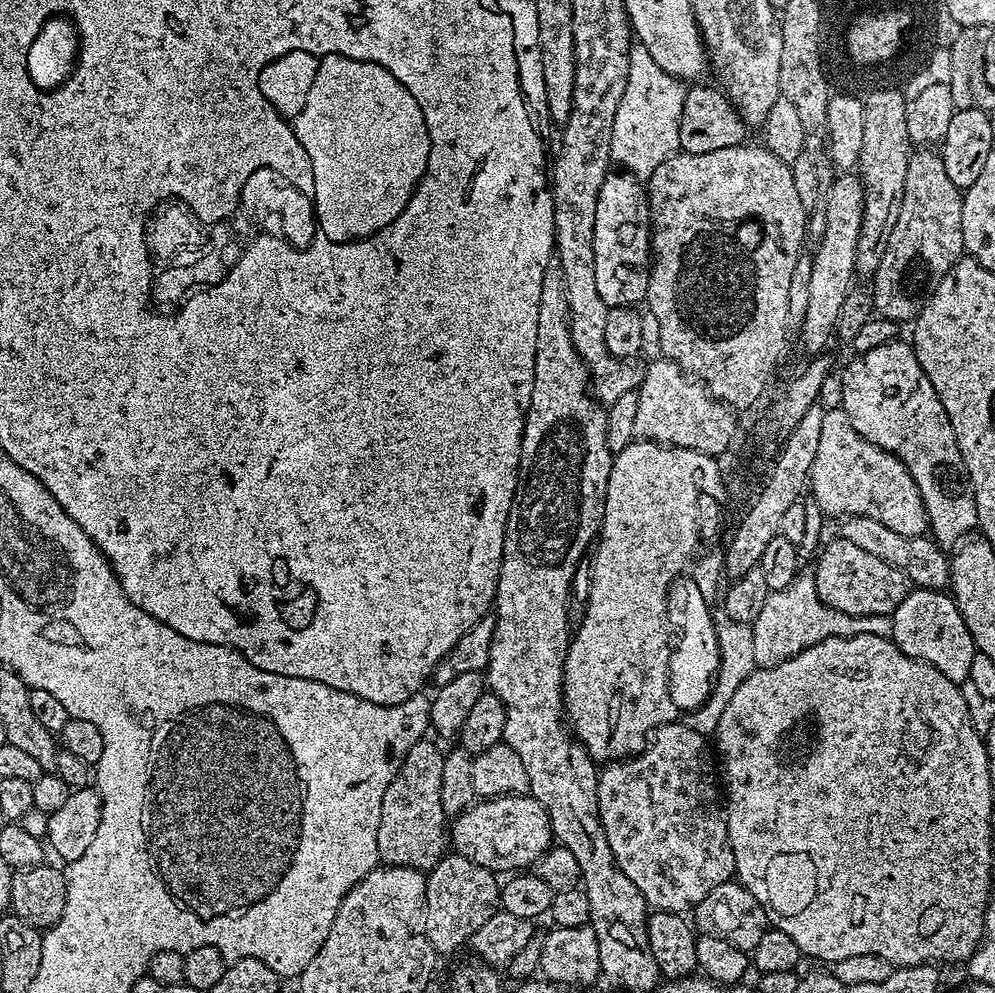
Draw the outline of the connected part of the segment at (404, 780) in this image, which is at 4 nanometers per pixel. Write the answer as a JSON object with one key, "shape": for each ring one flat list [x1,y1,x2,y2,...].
{"shape":[[425,738,410,746,396,777,390,786,386,786,386,794,382,794,376,854,385,865,413,868,427,874,446,854,446,814,442,810,442,762,445,753,440,752,435,742,435,739]]}

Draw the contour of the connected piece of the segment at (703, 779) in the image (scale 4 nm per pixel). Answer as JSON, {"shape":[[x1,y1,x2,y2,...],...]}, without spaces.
{"shape":[[673,722,664,724,657,728,650,737,650,743,644,751,627,759,608,762,599,769,598,772,598,810,600,811,600,821,606,834,606,842,610,842,610,850,626,878,638,886,642,898,648,904,649,909,658,912,679,912,681,914,691,913,714,890,714,886,722,886,733,879,736,867,734,866,734,854,730,850,728,841,728,827,724,817,721,797,718,795,718,776,712,773,712,764,714,768,714,756,710,751,710,744,705,737,700,736,692,728,691,723]]}

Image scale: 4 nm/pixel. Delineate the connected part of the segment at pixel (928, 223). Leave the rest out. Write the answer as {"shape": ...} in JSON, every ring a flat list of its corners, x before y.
{"shape":[[921,147,908,157,902,210,886,242,886,254,870,280,875,315,897,322,915,321,932,289,964,255,961,189,950,182,939,151]]}

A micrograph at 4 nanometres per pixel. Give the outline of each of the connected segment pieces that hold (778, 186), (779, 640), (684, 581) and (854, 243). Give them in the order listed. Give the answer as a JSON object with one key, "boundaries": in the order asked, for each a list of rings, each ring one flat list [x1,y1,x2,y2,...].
{"boundaries":[[[742,143,722,150,710,150,710,154,686,154,677,151,676,155,666,158,666,162,662,162,662,166,658,166,646,181,651,260,646,308,658,318,661,330,659,355,663,359,672,360,689,376,696,377,717,400,724,401,733,410,750,407,767,390,768,379,771,378,772,371,784,352,784,331,789,331,790,328,787,316,788,289,796,260,804,248,802,242,806,240,807,235,808,210,798,199,798,190,794,187,794,174,790,165,774,158,774,154,770,154,766,147,748,147,747,143]],[[798,574,790,586,782,586,782,590,769,592,766,602,762,602,758,618,752,620,754,662,757,668,769,668,778,662,786,662,786,658,794,658,802,650,818,642,826,642,826,638,850,638,858,634,891,637,891,616,855,616,834,610,826,606,822,598,818,598,815,575,804,575]],[[679,576,668,588,667,614,669,625,680,624,678,636,674,638,669,666,670,696,677,711,691,712,704,704,709,697,713,682,717,678,721,662,717,631,714,630,709,601,698,588,695,577]],[[852,172,837,175,824,194,822,211,826,214,826,230,822,230,822,238,811,253,810,302,807,303,805,320,798,327,800,340,808,354,825,351,828,338,833,337,844,299,853,287,863,209,864,188,859,177]]]}

